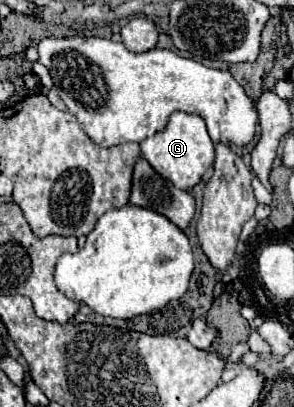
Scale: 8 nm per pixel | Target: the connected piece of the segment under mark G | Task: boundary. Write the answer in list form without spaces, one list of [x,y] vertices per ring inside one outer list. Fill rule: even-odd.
[[[176,111],[170,115],[168,125],[156,135],[144,139],[140,143],[142,157],[168,181],[172,181],[178,189],[192,189],[206,169],[214,163],[214,143],[206,131],[204,119],[198,115]]]

